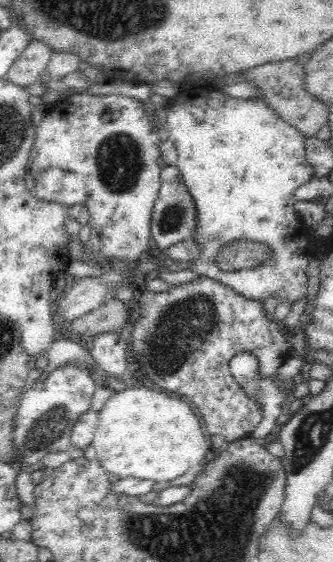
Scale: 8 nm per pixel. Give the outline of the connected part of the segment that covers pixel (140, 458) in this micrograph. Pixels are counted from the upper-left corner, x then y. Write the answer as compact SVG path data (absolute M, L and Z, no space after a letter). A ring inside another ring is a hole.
M144 385L115 387L115 393L98 413L98 427L94 431L92 446L101 467L119 479L132 477L153 483L169 482L185 475L189 469L199 468L210 457L211 447L202 433L201 424L187 401Z

